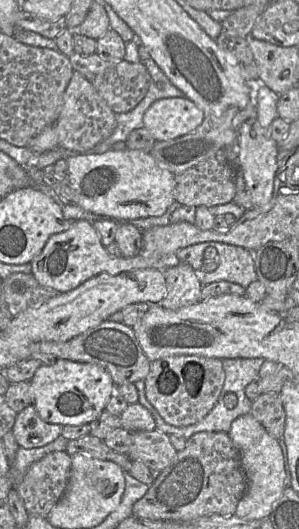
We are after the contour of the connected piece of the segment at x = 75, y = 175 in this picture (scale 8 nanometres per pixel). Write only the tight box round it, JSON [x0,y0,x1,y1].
[65,150,175,222]

